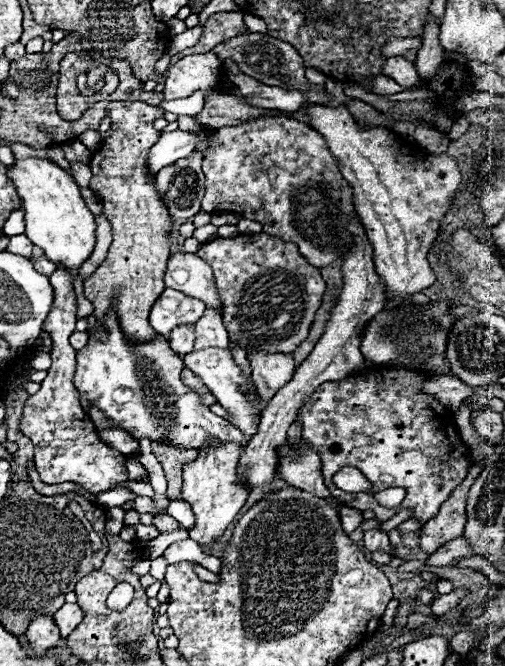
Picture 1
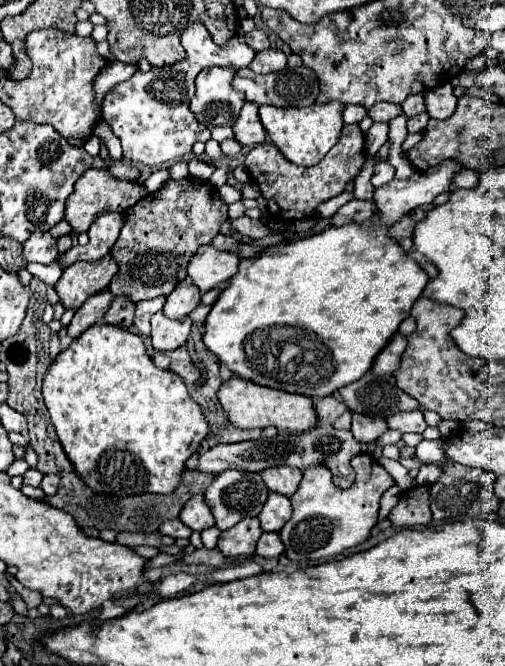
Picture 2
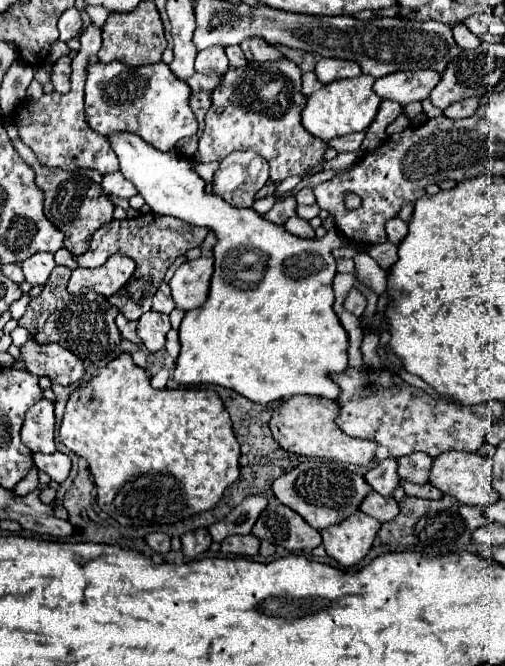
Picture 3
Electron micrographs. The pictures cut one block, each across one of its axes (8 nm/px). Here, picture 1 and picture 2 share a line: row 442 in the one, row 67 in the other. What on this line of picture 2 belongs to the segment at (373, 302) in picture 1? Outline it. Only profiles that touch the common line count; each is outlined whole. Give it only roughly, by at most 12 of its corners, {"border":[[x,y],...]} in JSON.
{"border":[[264,50],[248,66],[256,74],[286,68],[286,56],[280,50]]}

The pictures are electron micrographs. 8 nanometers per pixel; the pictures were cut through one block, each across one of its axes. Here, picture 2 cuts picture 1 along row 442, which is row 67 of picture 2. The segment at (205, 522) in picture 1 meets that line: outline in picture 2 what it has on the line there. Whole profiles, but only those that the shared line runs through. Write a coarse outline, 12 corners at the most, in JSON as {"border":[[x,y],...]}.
{"border":[[204,68],[190,110],[222,142],[244,106],[236,68]]}

